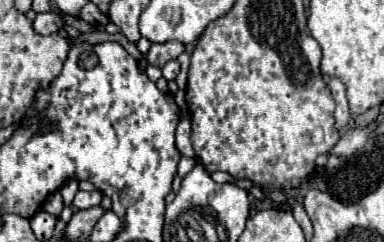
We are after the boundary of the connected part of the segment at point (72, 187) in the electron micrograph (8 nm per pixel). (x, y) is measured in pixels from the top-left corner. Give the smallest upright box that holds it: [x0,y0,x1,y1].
[61,179,79,207]

